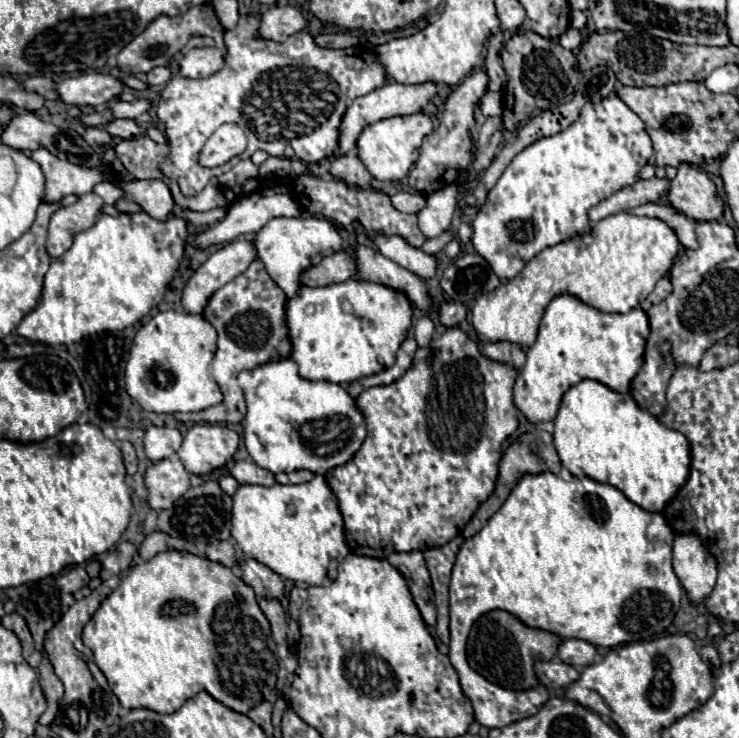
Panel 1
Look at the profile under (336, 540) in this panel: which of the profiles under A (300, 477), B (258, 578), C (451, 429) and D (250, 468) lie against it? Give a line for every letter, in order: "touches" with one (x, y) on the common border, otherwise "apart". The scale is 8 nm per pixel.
A: touches (296, 483)
B: touches (264, 565)
C: touches (339, 511)
D: touches (258, 484)

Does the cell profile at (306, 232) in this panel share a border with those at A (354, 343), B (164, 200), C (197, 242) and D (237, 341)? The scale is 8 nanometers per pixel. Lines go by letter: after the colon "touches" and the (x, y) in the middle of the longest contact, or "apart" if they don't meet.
A: touches (297, 294)
B: apart
C: touches (277, 217)
D: touches (273, 279)

